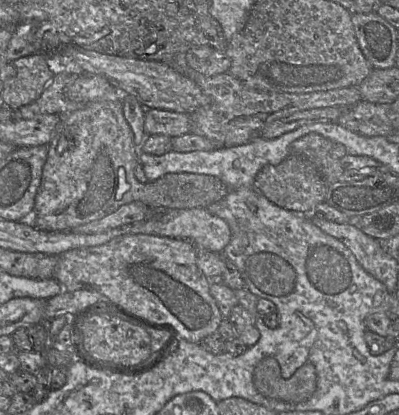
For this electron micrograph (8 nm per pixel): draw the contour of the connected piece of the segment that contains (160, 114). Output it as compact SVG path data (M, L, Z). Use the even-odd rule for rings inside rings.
M146 109L144 131L146 135L162 134L170 137L190 133L191 121L187 113L161 109Z

